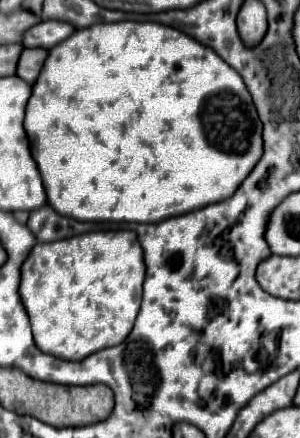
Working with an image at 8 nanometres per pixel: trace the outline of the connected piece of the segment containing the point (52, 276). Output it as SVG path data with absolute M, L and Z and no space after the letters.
M132 230L90 232L56 242L38 242L22 264L20 284L20 296L32 322L36 346L56 358L78 362L98 350L124 342L132 332L136 314L140 310L144 276L146 266L142 260L142 248L136 232Z

